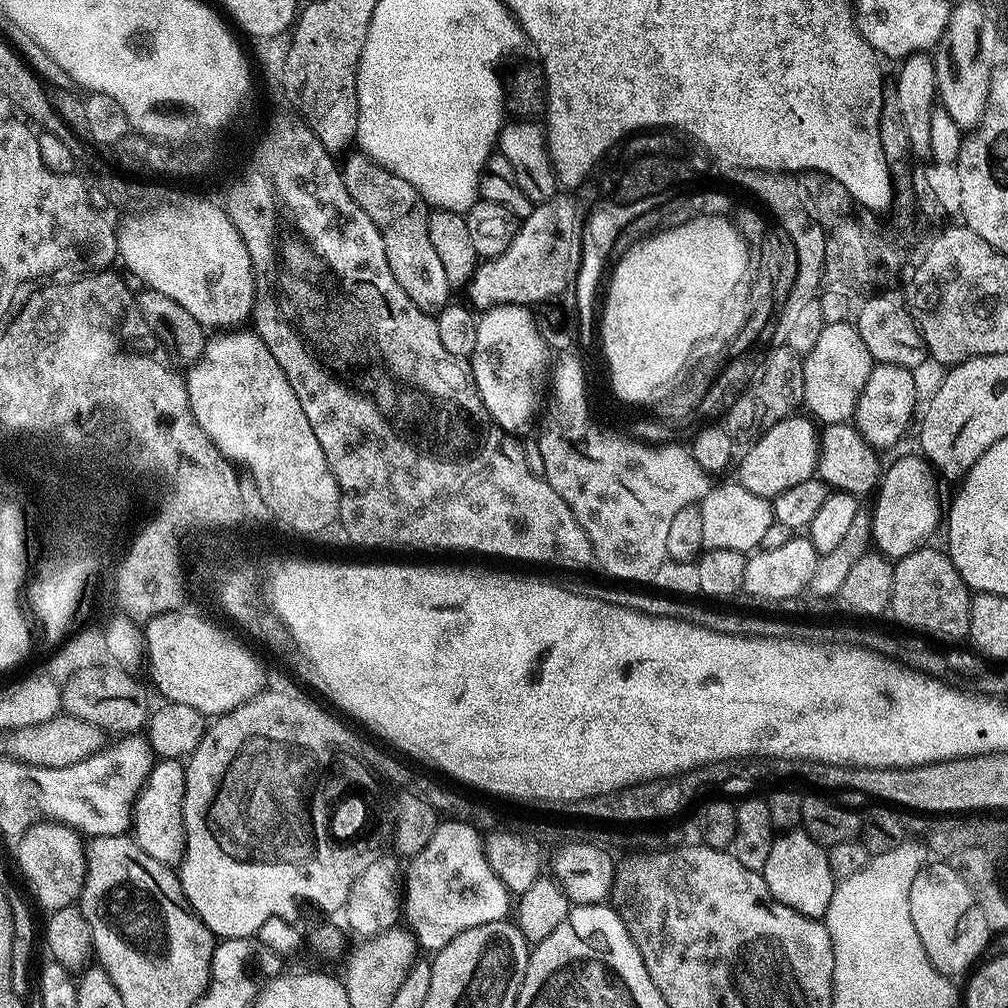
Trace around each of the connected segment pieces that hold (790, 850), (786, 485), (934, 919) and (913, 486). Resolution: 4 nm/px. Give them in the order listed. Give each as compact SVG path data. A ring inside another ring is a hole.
M788 830L777 835L770 846L770 858L762 873L766 886L776 900L806 914L823 918L828 913L830 898L838 877L832 872L825 845L819 844L811 834L803 830Z
M789 414L783 420L779 420L756 439L756 443L745 451L748 453L741 460L739 457L738 483L746 486L746 490L771 498L782 494L782 490L790 490L790 486L798 486L798 482L806 482L817 475L821 450L817 425L807 415L796 415Z
M948 862L936 863L940 864L925 864L918 878L914 878L914 886L910 886L910 919L932 965L943 976L956 978L959 972L967 973L985 955L990 931L978 893L968 876L959 867L944 864Z
M900 456L885 467L875 493L876 505L870 508L872 518L871 543L879 555L895 562L914 549L929 543L928 534L938 520L933 471L927 460L916 456Z

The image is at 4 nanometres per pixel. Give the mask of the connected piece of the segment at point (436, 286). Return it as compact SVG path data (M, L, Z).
M349 151L347 153L349 156L342 160L346 190L350 194L350 198L354 198L354 202L358 202L358 206L362 206L362 210L366 210L366 214L370 214L370 222L374 222L374 226L378 226L378 230L382 234L382 242L386 246L386 256L390 262L390 268L394 270L398 284L406 290L406 294L410 294L410 298L419 308L425 310L443 308L450 300L450 296L448 296L450 281L446 278L446 269L443 268L442 261L439 260L438 254L430 242L429 205L422 199L419 190L410 186L410 182L399 173L392 172L391 169L380 164L379 161L373 160L365 152L352 151Z

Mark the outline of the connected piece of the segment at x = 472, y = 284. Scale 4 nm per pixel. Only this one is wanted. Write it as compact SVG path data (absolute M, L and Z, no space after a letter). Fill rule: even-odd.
M558 194L553 200L533 207L532 212L519 221L516 233L502 251L483 262L477 263L475 272L471 273L468 284L468 296L471 307L476 310L496 308L500 304L523 304L533 306L539 300L548 300L559 292L569 291L579 270L580 251L582 250L582 212L576 209L571 195Z

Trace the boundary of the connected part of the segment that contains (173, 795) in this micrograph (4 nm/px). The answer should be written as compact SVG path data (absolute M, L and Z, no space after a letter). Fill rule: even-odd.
M157 759L132 809L131 831L136 844L142 846L150 858L158 858L158 862L169 866L179 865L184 856L185 790L184 764L180 760Z

